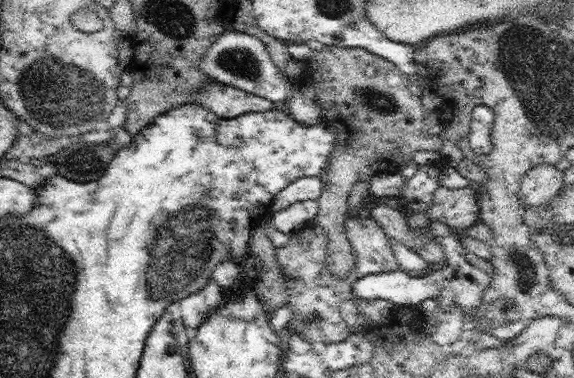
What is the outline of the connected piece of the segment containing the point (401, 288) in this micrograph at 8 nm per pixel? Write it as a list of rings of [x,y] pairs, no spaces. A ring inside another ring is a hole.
[[[434,219],[430,220],[428,225],[433,234],[439,238],[439,244],[443,246],[447,258],[447,267],[428,271],[426,274],[408,274],[399,268],[396,271],[366,275],[353,282],[355,297],[368,300],[386,299],[391,300],[396,306],[411,308],[418,307],[427,298],[436,297],[447,311],[454,304],[460,307],[464,314],[467,310],[472,310],[473,317],[476,319],[476,309],[480,306],[483,292],[491,281],[490,273],[484,273],[477,266],[470,264],[470,261],[464,256],[461,242],[452,235],[447,222]]]

